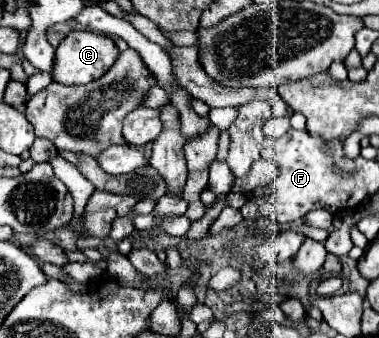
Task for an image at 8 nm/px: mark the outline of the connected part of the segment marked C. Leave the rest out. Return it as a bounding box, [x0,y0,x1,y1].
[52,32,118,84]

